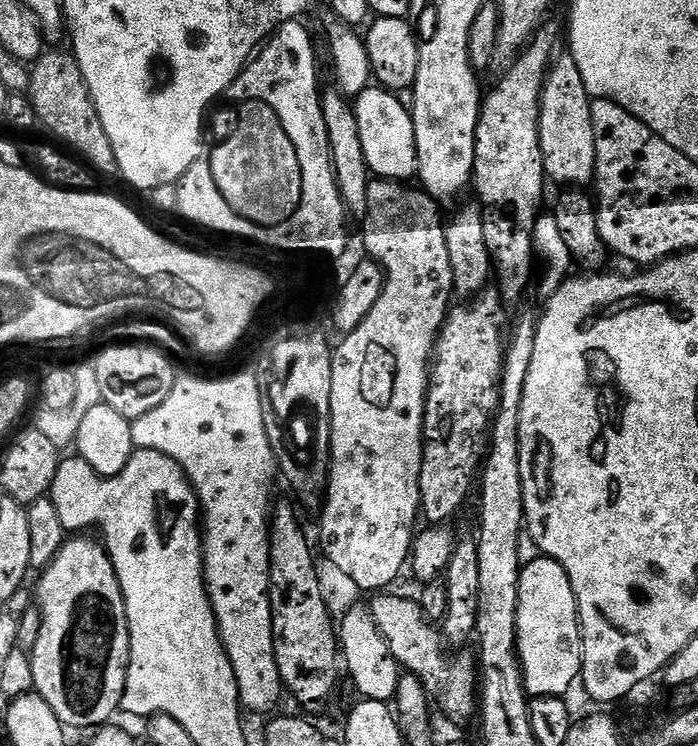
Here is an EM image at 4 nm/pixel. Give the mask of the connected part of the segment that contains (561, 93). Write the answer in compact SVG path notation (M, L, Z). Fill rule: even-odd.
M560 54L552 61L552 66L548 70L548 77L544 79L544 89L540 91L540 145L542 146L542 158L544 159L544 171L549 181L557 180L560 186L584 186L587 180L591 181L595 174L595 134L594 124L591 121L591 104L593 97L586 90L582 82L582 73L578 70L578 62L574 62L571 54Z

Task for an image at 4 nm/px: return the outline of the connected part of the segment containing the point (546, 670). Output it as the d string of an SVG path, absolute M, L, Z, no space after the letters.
M541 554L538 559L523 565L520 570L518 586L518 654L524 671L524 688L529 697L569 695L572 683L580 680L580 671L584 661L584 639L580 633L580 611L570 586L566 570L557 560Z

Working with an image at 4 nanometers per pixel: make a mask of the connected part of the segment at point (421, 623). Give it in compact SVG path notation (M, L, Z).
M376 594L371 597L370 611L382 638L390 642L390 654L400 663L405 673L418 677L429 697L444 711L452 724L473 723L478 712L478 660L468 650L453 654L441 629L422 610L419 599L403 600L392 594Z

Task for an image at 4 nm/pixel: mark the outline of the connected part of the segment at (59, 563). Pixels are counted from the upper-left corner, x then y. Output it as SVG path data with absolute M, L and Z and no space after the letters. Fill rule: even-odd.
M80 534L75 537L77 540L72 540L72 538L65 539L62 550L58 550L54 562L50 562L50 566L39 573L40 585L35 585L34 596L41 610L42 628L41 633L38 635L37 645L34 646L30 655L32 657L32 665L34 666L35 695L42 697L50 706L50 710L54 710L54 714L60 719L60 723L69 729L88 728L87 730L95 730L107 725L111 721L108 719L115 712L118 712L120 703L124 697L124 687L126 686L126 678L128 677L128 663L130 662L130 630L128 629L128 619L126 618L124 595L120 589L120 583L116 577L112 560L108 556L108 550L99 539L87 540L86 536Z

